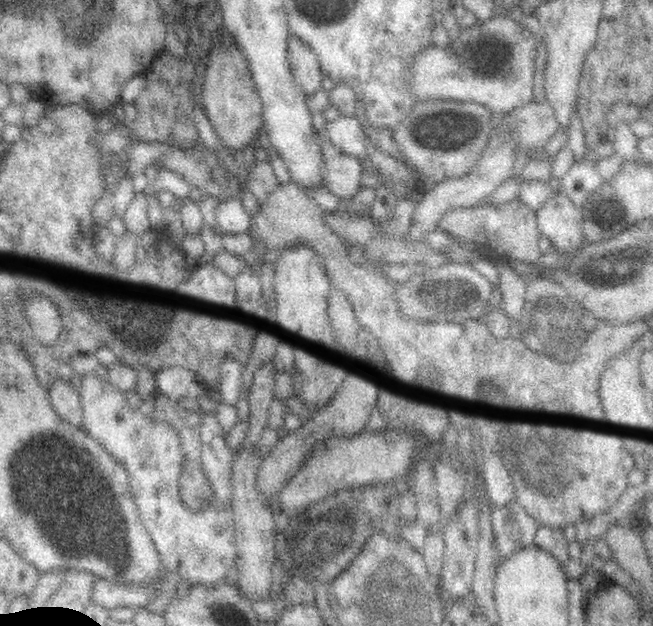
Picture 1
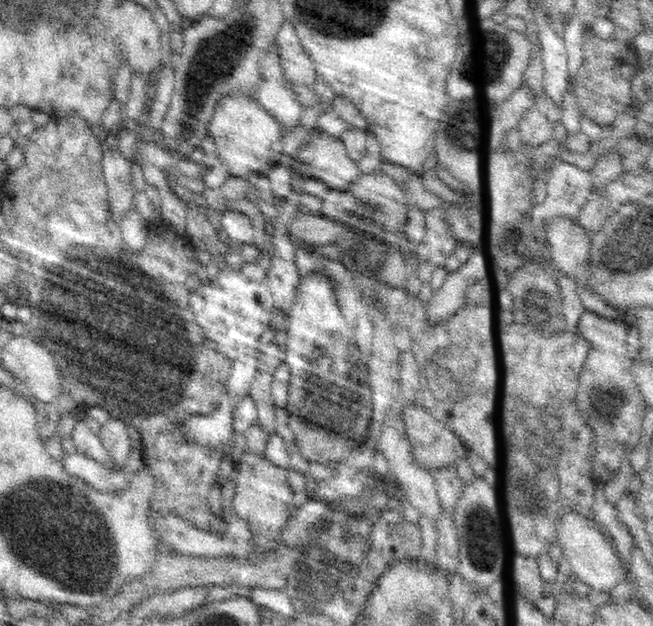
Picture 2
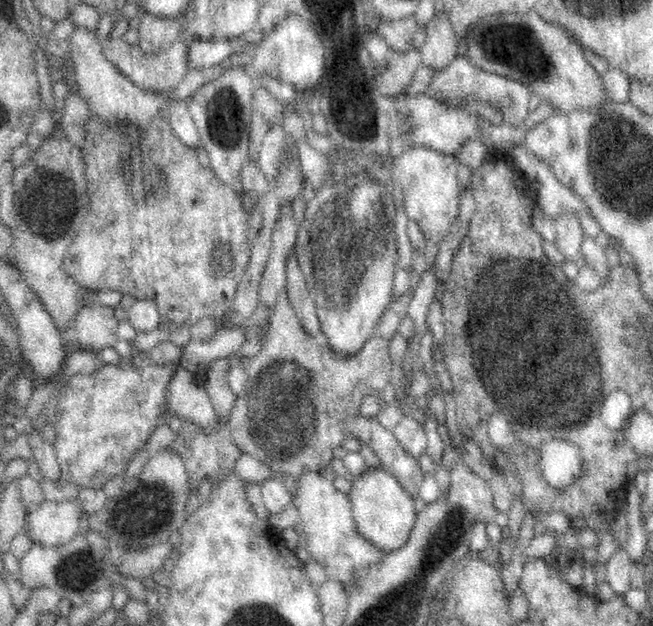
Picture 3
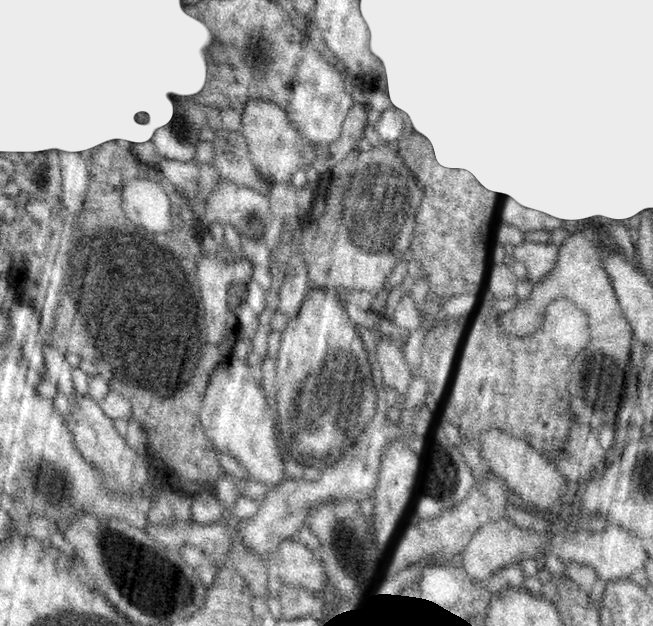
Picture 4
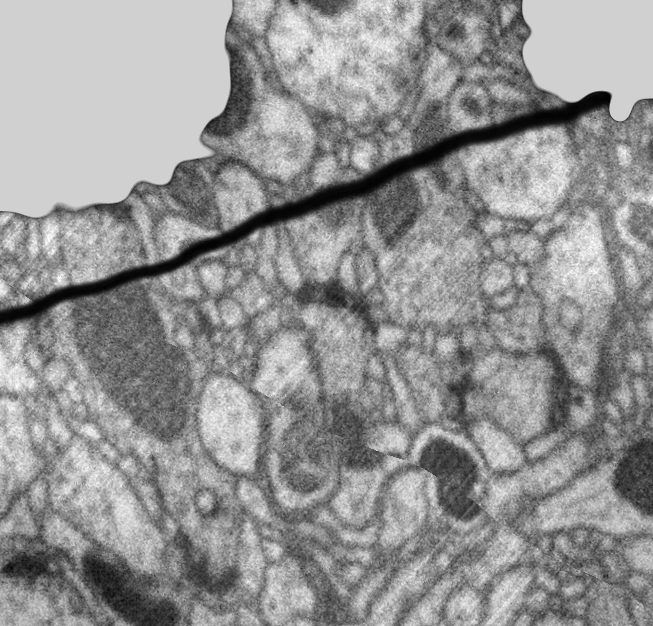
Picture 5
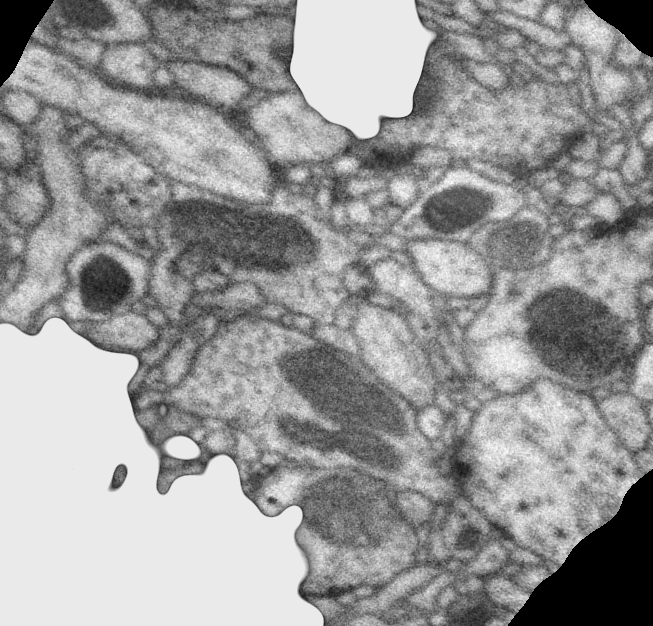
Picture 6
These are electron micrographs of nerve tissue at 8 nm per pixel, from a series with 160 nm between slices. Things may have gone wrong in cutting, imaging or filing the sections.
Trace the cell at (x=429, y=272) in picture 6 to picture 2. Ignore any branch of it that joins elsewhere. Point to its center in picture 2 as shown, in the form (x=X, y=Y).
(x=248, y=139)

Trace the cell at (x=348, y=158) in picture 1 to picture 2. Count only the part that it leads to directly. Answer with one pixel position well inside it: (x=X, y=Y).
(x=327, y=156)

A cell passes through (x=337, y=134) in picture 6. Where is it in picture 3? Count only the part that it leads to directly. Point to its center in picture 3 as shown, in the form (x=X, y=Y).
(x=428, y=179)

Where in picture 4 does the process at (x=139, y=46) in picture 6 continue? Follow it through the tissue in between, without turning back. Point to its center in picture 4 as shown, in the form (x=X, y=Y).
(x=293, y=565)

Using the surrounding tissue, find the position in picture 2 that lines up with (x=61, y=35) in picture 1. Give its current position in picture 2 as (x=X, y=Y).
(x=60, y=52)

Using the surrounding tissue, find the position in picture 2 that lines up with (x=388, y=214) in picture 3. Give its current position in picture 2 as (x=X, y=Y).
(x=293, y=446)

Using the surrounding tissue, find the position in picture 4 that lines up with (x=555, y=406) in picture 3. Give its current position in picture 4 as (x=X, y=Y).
(x=103, y=241)

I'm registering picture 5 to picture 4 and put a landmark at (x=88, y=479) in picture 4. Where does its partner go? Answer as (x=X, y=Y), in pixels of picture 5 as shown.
(x=92, y=516)

